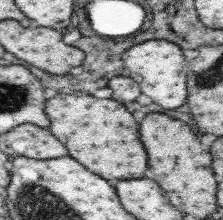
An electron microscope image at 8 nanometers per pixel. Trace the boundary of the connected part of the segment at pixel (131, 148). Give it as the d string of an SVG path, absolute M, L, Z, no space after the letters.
M58 94L46 102L46 114L50 118L50 132L68 148L70 156L88 170L104 176L106 180L130 180L144 176L148 156L138 136L138 122L116 100Z

